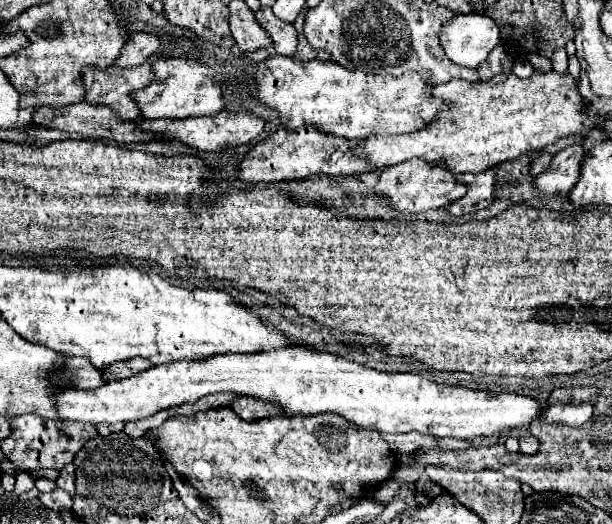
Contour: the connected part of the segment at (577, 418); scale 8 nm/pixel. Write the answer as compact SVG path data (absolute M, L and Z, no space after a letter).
M302 346L152 366L126 380L114 380L94 390L66 388L58 392L54 400L56 412L62 420L116 424L136 422L170 406L196 402L198 398L214 392L232 392L238 396L252 396L272 402L280 406L286 416L318 416L330 412L366 430L392 434L416 430L434 438L452 436L476 440L480 436L504 434L506 430L530 424L532 420L546 420L550 424L564 422L572 428L580 428L592 418L592 404L554 404L548 410L538 410L538 402L528 396L490 394L460 386L446 386L406 372L376 372L340 356Z

